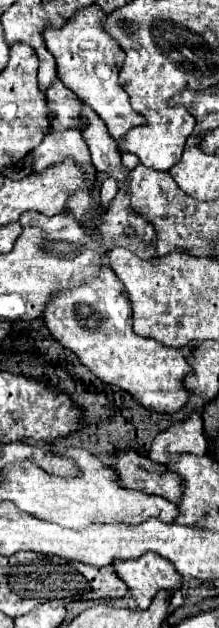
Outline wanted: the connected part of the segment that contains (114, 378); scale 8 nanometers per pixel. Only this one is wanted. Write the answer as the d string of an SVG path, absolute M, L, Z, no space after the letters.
M104 266L102 274L96 280L90 280L90 284L56 294L44 310L44 322L50 334L64 348L72 350L80 362L92 370L92 374L102 382L126 390L146 410L174 414L188 404L190 392L184 388L184 378L192 368L182 350L164 348L154 340L134 334L128 294L108 266Z

